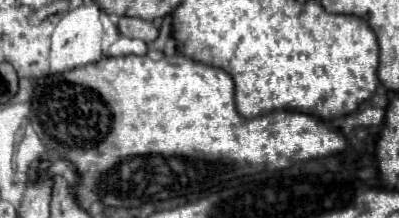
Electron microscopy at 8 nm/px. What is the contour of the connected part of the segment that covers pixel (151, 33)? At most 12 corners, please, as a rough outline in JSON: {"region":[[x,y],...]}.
{"region":[[119,17],[125,37],[155,41],[159,31],[151,21]]}

